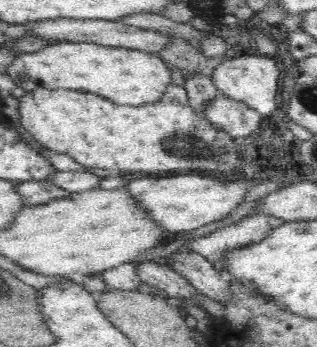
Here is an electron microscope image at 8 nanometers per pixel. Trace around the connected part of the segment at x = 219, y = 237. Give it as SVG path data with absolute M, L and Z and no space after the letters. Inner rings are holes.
M256 213L244 217L226 228L219 228L206 237L191 243L189 249L210 258L217 252L223 252L240 245L253 244L265 239L273 228L281 223L271 215Z

